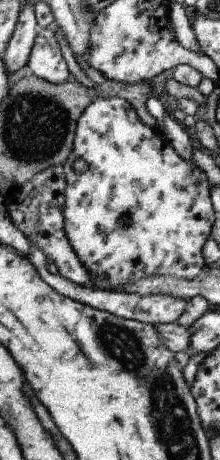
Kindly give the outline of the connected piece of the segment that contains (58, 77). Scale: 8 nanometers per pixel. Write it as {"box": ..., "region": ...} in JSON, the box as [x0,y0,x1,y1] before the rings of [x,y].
{"box":[29,27,73,84],"region":[[[56,27],[41,29],[29,69],[30,73],[54,84],[65,84],[73,79]]]}

